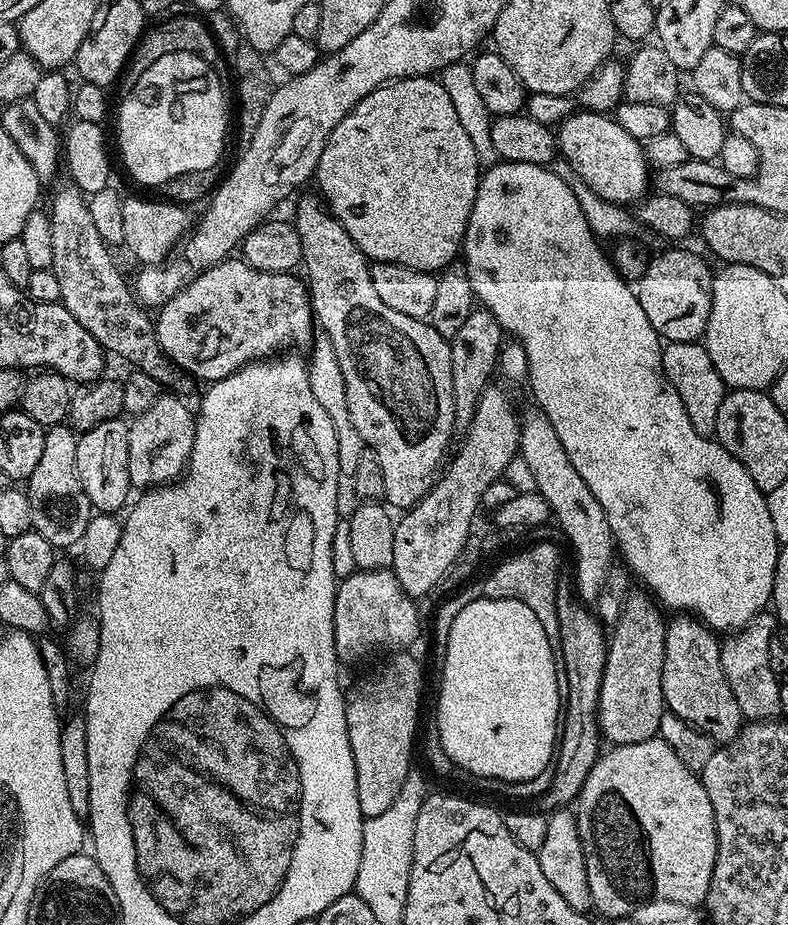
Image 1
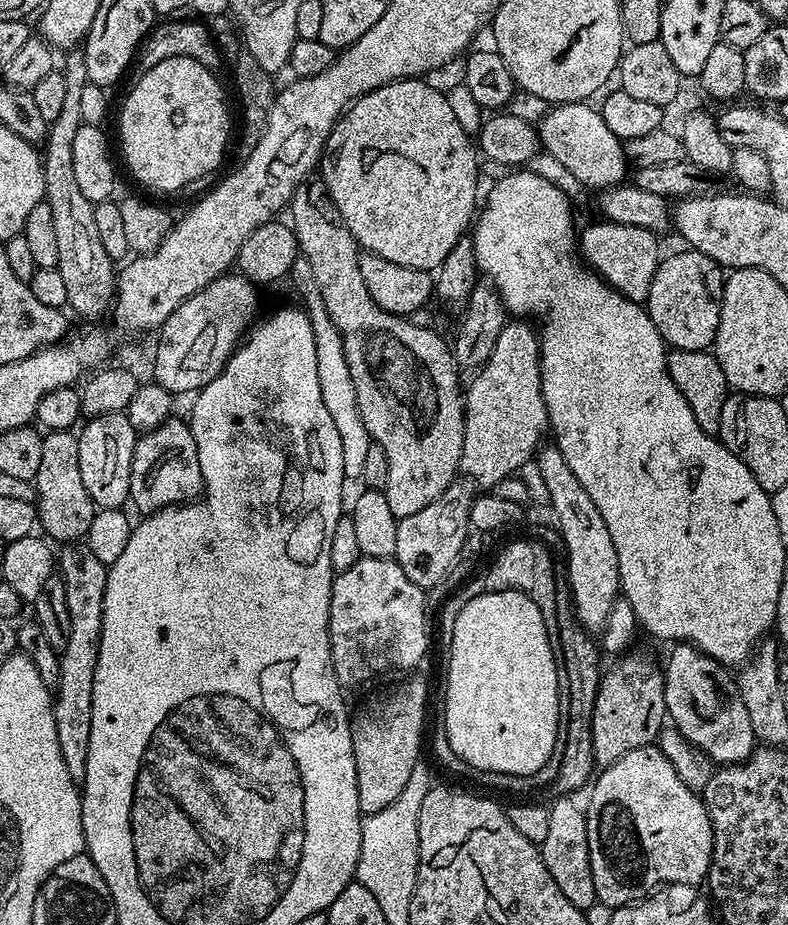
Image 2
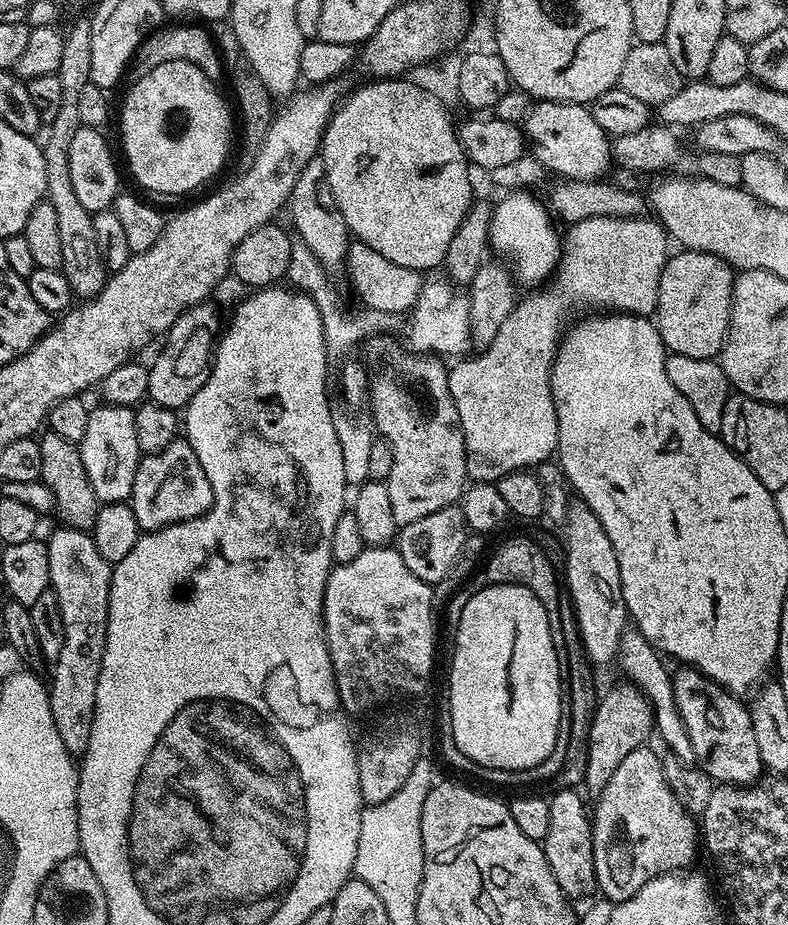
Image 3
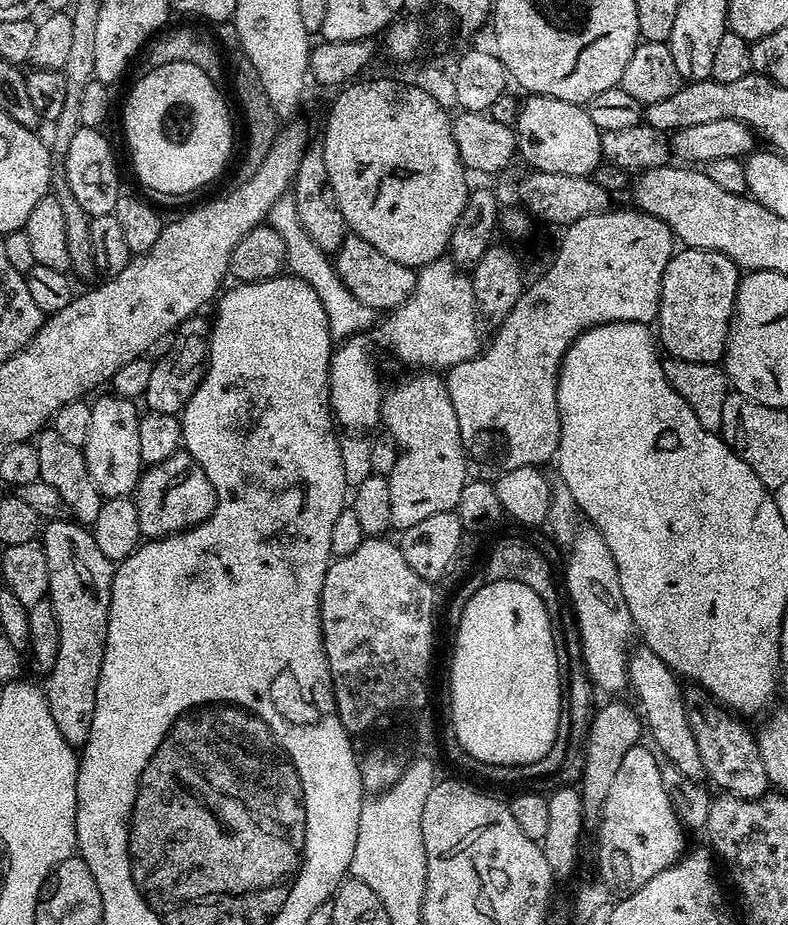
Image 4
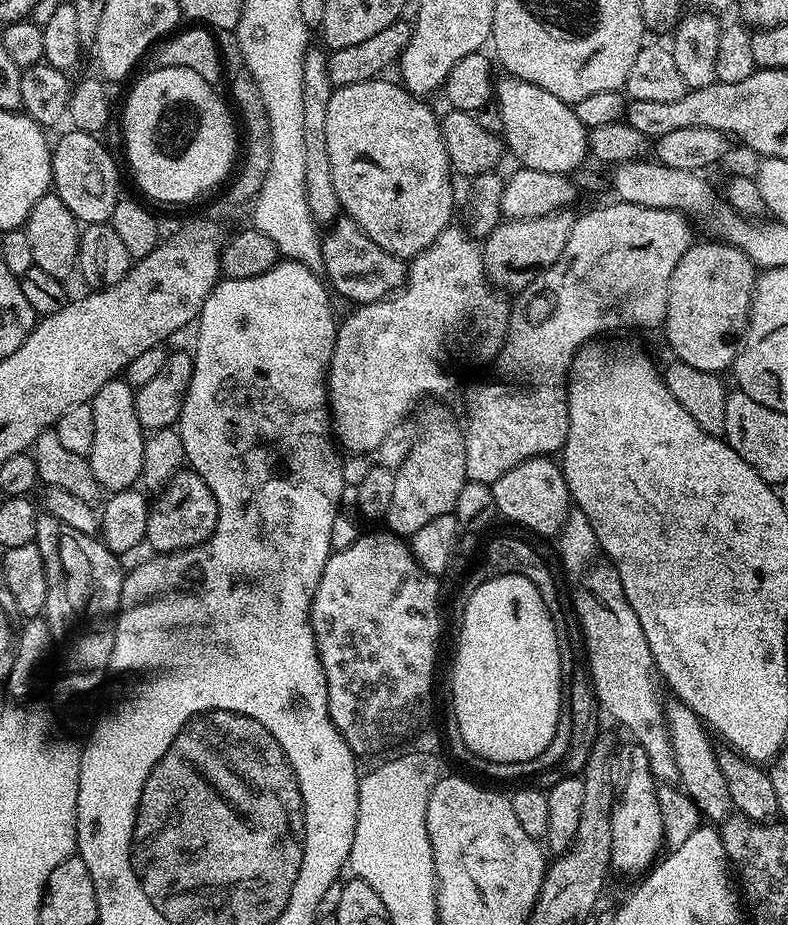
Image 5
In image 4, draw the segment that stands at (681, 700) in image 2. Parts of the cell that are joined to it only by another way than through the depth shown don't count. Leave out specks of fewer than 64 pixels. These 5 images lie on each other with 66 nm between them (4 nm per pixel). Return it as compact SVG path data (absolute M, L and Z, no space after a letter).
M688 686L682 693L684 705L688 707L690 726L694 730L694 742L698 742L703 775L709 776L720 787L721 793L738 796L743 800L759 800L769 791L770 785L753 729L748 729L744 725L747 723L739 715L733 714L719 700L709 696L705 689Z

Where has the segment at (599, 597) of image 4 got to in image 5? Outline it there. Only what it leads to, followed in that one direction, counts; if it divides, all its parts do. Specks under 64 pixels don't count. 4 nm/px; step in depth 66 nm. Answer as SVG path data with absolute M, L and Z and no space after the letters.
M593 563L584 573L584 585L576 592L576 616L584 627L584 644L588 647L586 668L592 687L596 689L599 707L603 711L605 708L618 723L625 724L635 743L648 755L653 777L660 782L675 781L679 777L678 762L674 762L668 725L664 723L666 704L663 699L660 701L660 692L656 689L657 677L646 634L642 634L638 614L626 602L615 568L611 563L600 563Z

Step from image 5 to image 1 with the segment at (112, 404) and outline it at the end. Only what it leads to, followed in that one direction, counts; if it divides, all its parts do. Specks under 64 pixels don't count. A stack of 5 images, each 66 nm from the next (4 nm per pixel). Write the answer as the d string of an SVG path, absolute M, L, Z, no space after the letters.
M117 418L99 422L93 429L81 432L78 436L78 478L82 482L82 490L86 490L86 498L90 498L93 509L100 514L119 513L119 508L123 509L129 503L128 492L132 483L128 469L128 424L122 421Z

